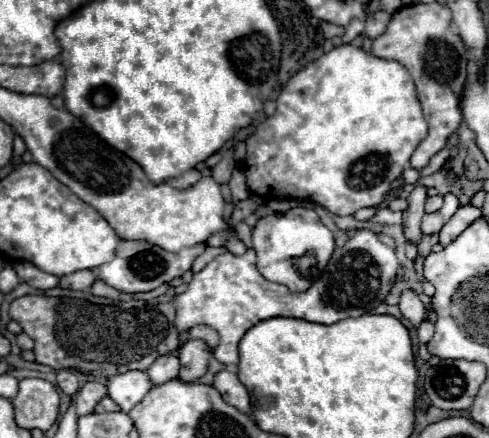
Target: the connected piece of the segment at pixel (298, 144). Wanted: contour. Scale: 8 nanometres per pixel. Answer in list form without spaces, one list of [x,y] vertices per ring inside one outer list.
[[[342,44],[342,46],[326,52],[320,60],[316,60],[316,64],[308,64],[308,68],[304,68],[304,72],[298,72],[296,76],[292,76],[288,80],[288,84],[282,88],[282,92],[276,100],[276,112],[264,124],[260,124],[254,134],[250,134],[246,138],[246,168],[244,168],[244,172],[248,178],[250,190],[256,192],[258,196],[262,196],[266,192],[274,192],[282,198],[316,202],[336,216],[350,216],[364,206],[378,206],[384,202],[390,182],[402,174],[406,164],[410,164],[412,152],[418,148],[418,144],[424,140],[426,134],[428,134],[428,122],[422,116],[422,108],[420,108],[420,102],[416,96],[416,86],[414,86],[414,80],[408,76],[408,70],[394,60],[382,60],[370,52],[364,52],[362,48],[356,48],[352,44]]]

